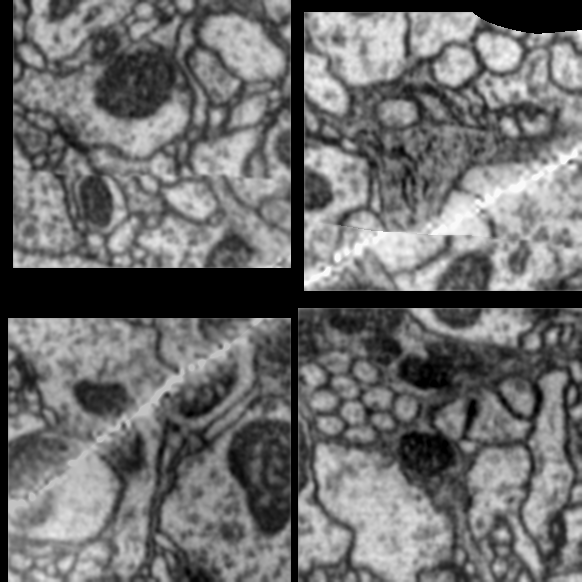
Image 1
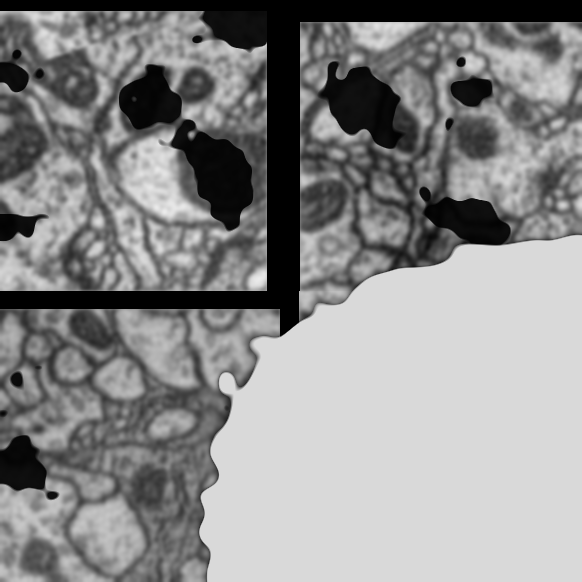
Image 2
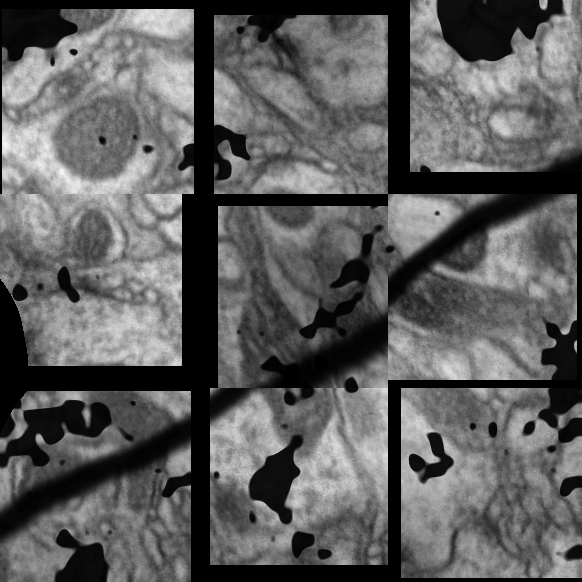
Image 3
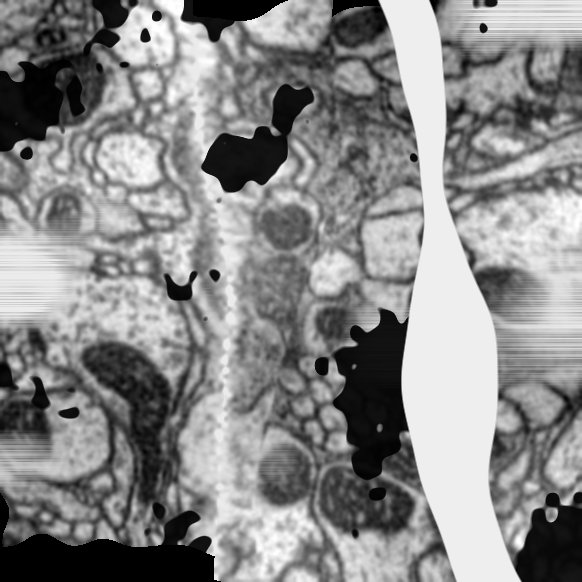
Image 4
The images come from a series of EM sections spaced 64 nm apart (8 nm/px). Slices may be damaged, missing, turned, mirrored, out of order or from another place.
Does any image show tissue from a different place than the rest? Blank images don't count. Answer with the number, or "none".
none

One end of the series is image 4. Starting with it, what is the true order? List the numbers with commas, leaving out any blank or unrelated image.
4, 3, 1, 2

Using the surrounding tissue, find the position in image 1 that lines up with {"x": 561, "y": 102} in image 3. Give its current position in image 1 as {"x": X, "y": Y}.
{"x": 569, "y": 101}

